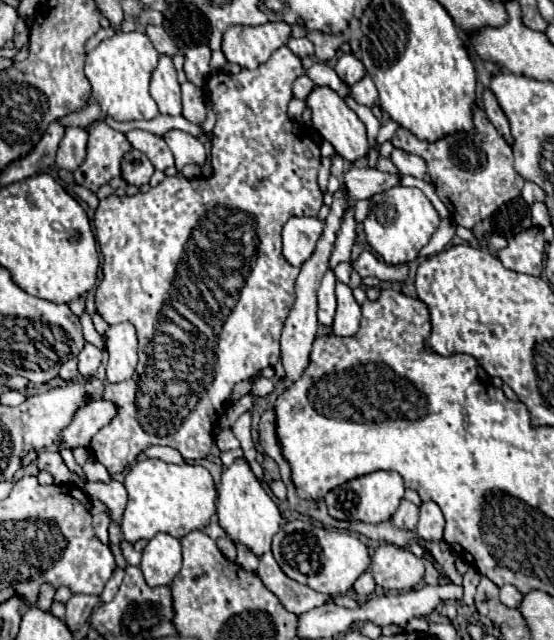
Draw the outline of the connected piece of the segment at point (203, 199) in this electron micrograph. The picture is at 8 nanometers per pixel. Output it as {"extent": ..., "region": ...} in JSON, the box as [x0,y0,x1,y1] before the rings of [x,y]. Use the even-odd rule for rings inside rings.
{"extent":[91,45,323,473],"region":[[[285,45],[281,49],[277,49],[269,61],[265,61],[263,65],[259,65],[257,69],[241,69],[237,75],[229,75],[225,71],[217,71],[213,75],[209,75],[209,79],[203,85],[203,91],[207,91],[207,99],[211,99],[211,109],[217,115],[217,123],[213,129],[213,137],[211,137],[211,165],[213,165],[213,175],[203,179],[187,179],[183,177],[183,173],[177,173],[173,177],[165,177],[163,183],[159,183],[157,187],[149,189],[147,193],[137,193],[133,197],[121,199],[117,195],[109,195],[107,199],[99,201],[99,207],[95,209],[95,237],[99,241],[99,249],[103,253],[103,279],[99,281],[97,289],[95,289],[95,307],[97,313],[107,321],[107,323],[121,323],[121,321],[129,321],[135,325],[137,329],[137,337],[139,337],[139,365],[135,369],[135,377],[133,377],[133,385],[131,389],[125,389],[121,395],[115,393],[117,385],[107,385],[103,397],[115,401],[121,409],[117,413],[117,417],[105,425],[95,439],[91,441],[91,453],[95,459],[99,459],[107,471],[113,473],[123,473],[127,465],[131,465],[139,453],[143,453],[143,449],[151,447],[151,445],[169,445],[173,449],[177,449],[183,459],[203,459],[209,455],[211,445],[215,441],[215,427],[221,419],[221,415],[225,413],[225,405],[231,399],[233,387],[239,381],[245,381],[253,375],[257,375],[261,369],[269,367],[269,365],[277,365],[281,359],[279,353],[279,335],[283,329],[283,323],[295,303],[295,279],[299,275],[299,269],[289,265],[281,253],[281,229],[287,223],[289,217],[315,217],[323,205],[323,191],[317,185],[317,169],[321,167],[321,151],[319,145],[311,141],[311,137],[307,135],[307,131],[303,129],[303,125],[291,121],[287,117],[287,105],[293,99],[293,81],[303,75],[303,65],[301,59],[287,49]],[[175,379],[179,379],[179,393],[173,393],[171,383],[177,383]]]}

